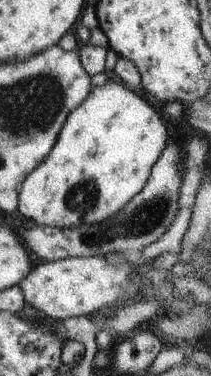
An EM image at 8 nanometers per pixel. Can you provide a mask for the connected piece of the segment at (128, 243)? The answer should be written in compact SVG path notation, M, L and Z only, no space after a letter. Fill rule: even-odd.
M166 142L153 163L143 188L121 210L93 224L87 222L62 229L30 224L21 234L23 246L38 262L56 261L65 257L105 256L112 253L135 254L141 251L167 232L177 210L182 206L179 202L179 189L182 187L183 178L181 160L184 158L181 158L179 146L175 142Z

